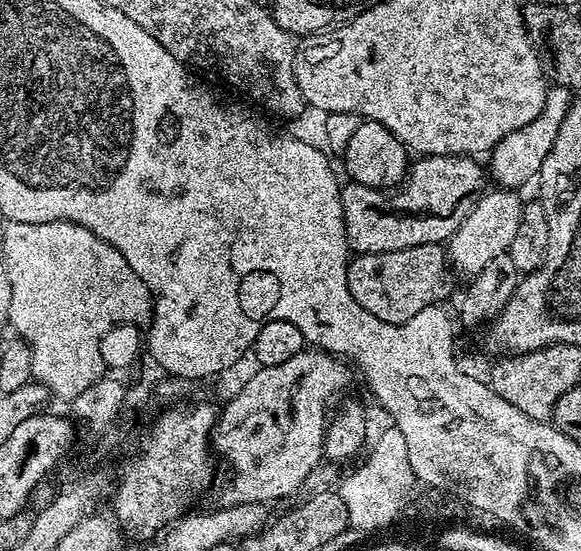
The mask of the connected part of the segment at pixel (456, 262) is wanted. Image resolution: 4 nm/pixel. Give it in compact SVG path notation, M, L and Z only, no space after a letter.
M491 188L488 189L473 204L469 216L461 220L461 224L451 233L449 239L449 262L456 271L474 276L489 264L496 256L508 253L513 236L517 233L517 224L521 221L524 199L519 199L514 189Z

